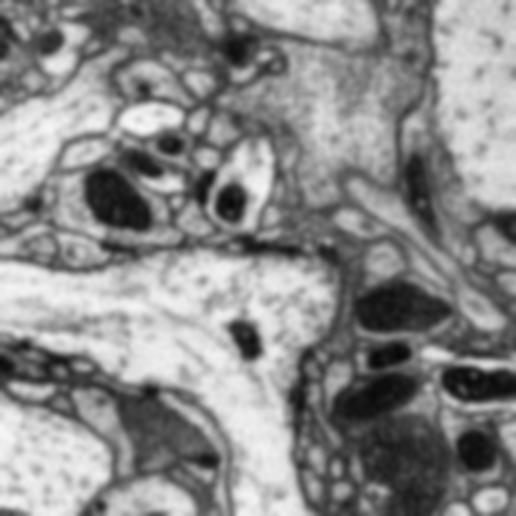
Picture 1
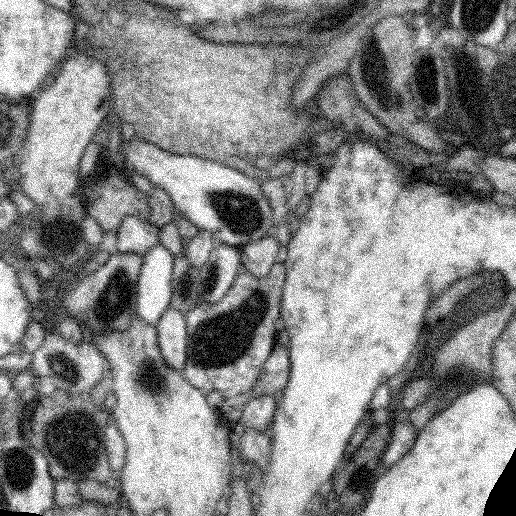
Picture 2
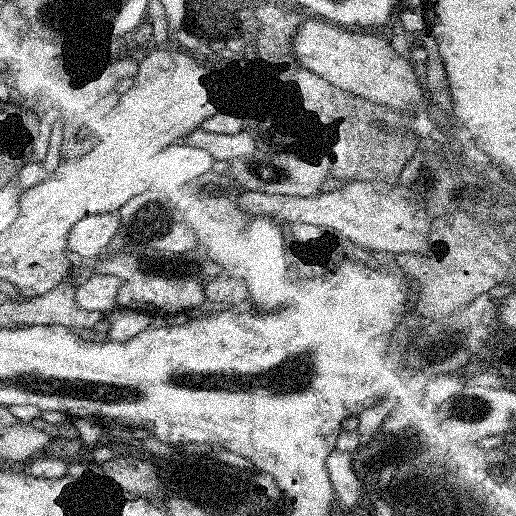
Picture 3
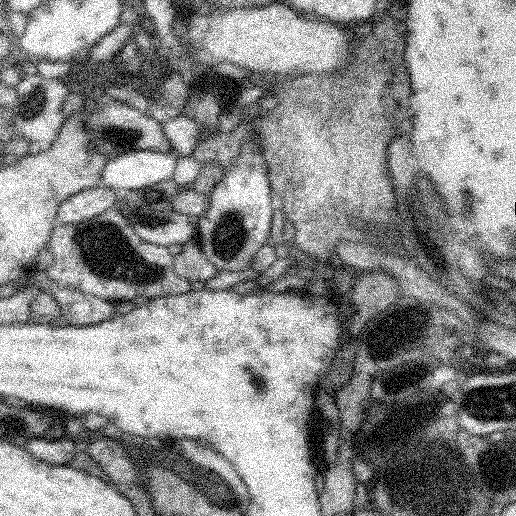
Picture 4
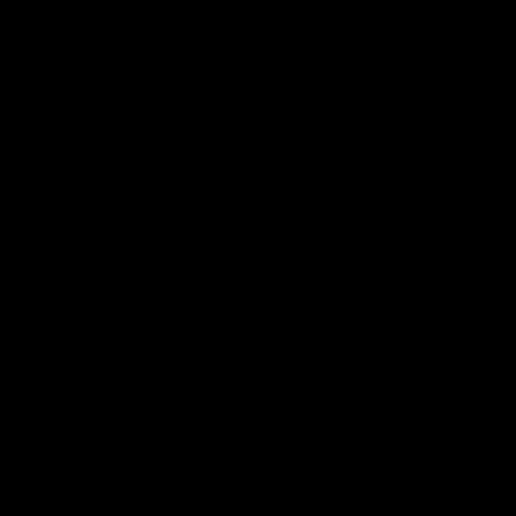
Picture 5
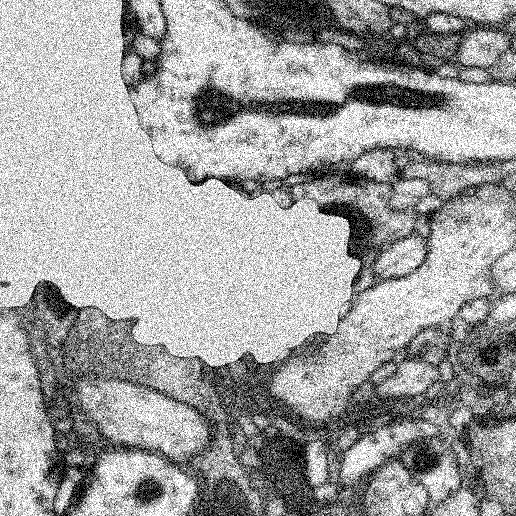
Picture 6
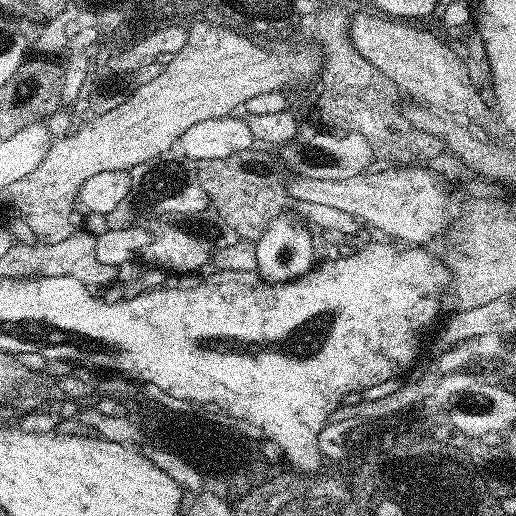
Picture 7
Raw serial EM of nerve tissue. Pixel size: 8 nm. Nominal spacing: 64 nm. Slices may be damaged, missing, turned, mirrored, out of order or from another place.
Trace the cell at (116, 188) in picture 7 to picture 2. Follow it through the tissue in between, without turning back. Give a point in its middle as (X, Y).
(171, 328)

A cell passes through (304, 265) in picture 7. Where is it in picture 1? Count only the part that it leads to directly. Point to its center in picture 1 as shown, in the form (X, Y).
(236, 193)

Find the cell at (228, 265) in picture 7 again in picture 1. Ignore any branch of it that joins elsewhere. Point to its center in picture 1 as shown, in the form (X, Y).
(191, 221)

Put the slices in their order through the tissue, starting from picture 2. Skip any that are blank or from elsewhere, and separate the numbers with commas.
2, 4, 1, 6, 3, 7

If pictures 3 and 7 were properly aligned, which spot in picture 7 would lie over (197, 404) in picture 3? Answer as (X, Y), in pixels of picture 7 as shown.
(200, 365)

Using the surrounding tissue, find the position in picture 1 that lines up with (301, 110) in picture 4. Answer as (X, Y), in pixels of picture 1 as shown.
(315, 75)

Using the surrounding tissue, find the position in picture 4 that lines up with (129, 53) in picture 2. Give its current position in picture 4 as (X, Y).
(351, 80)

